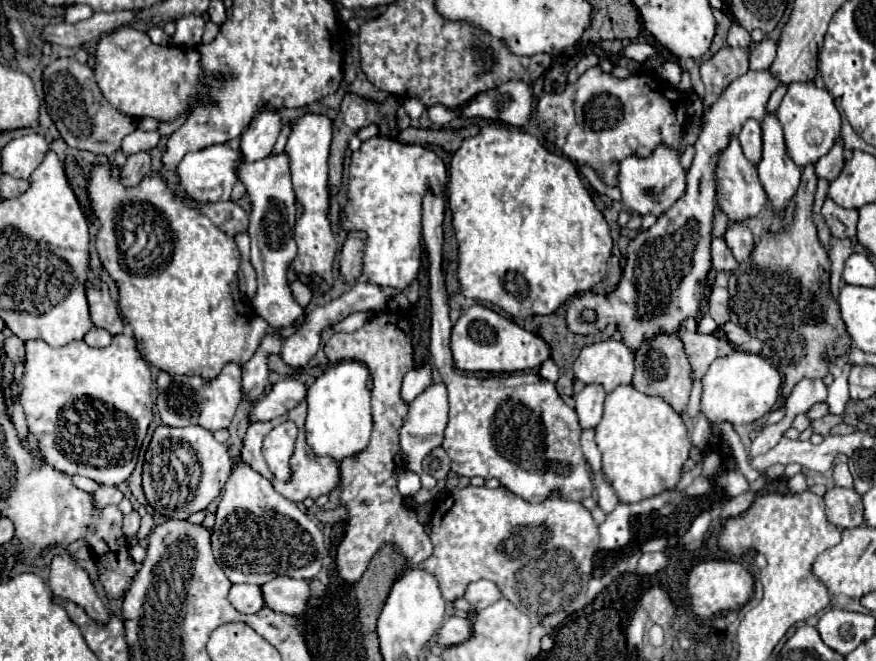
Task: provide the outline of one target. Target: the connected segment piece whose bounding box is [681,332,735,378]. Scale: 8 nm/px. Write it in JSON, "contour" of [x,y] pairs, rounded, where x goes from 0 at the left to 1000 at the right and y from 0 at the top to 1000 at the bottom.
{"contour":[[[780,502],[777,514],[782,520],[782,533],[784,533],[784,542],[791,557],[791,572],[803,572],[816,542],[830,539],[832,533],[839,530],[832,520],[832,514],[828,514],[821,505],[796,508],[793,502]]]}

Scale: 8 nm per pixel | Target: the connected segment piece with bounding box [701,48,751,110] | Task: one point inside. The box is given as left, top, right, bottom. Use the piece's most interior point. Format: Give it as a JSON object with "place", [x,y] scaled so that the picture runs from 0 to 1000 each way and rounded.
{"place":[832,95]}

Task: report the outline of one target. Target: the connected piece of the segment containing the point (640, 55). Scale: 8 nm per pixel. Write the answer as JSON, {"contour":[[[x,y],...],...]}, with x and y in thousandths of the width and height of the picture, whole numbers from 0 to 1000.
{"contour":[[[720,64],[713,70],[711,76],[711,85],[720,88],[720,91],[727,91],[727,94],[736,94],[741,88],[748,85],[748,76],[743,67],[736,67],[736,64]]]}

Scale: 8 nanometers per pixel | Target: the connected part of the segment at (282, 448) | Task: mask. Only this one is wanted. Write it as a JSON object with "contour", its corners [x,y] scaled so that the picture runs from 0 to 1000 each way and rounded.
{"contour":[[[323,638],[312,648],[300,666],[300,690],[305,696],[307,711],[321,729],[330,729],[334,720],[332,690],[337,681],[339,644],[337,638]]]}

